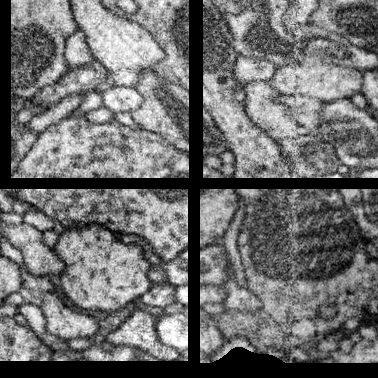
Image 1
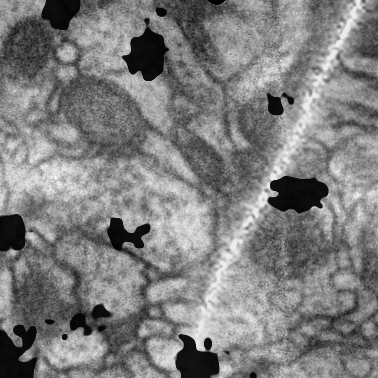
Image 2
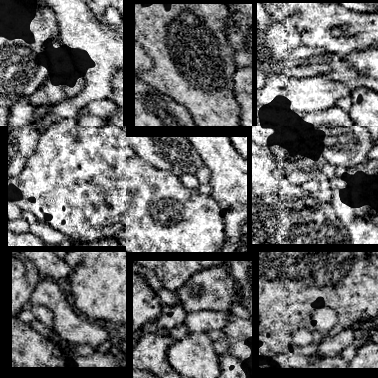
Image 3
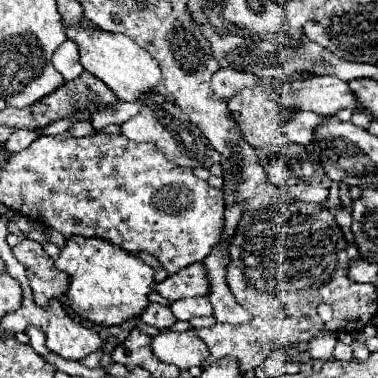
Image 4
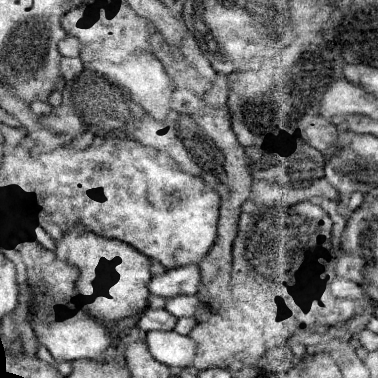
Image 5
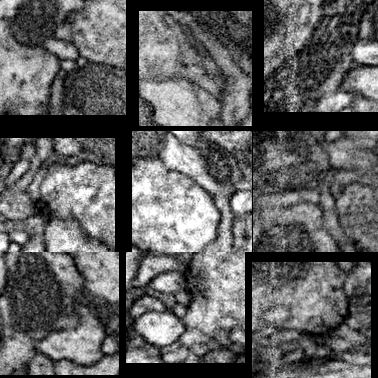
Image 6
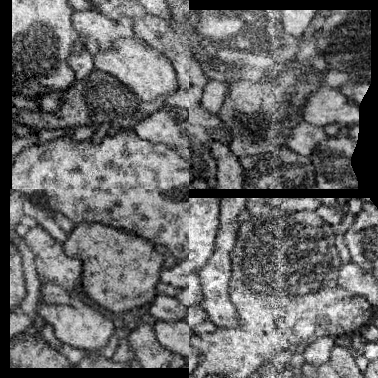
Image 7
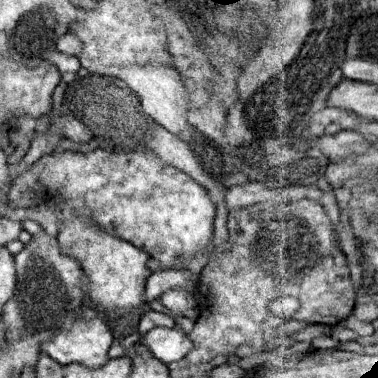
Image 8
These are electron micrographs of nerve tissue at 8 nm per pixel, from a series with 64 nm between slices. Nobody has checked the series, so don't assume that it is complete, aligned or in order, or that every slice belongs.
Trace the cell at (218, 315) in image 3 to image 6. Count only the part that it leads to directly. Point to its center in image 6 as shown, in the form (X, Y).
(168, 282)

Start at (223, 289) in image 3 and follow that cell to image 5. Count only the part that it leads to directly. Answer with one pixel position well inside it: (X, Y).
(179, 281)

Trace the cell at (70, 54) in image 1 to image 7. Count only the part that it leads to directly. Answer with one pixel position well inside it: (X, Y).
(81, 62)

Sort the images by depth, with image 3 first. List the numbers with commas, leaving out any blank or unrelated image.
3, 1, 4, 7, 5, 2, 8, 6

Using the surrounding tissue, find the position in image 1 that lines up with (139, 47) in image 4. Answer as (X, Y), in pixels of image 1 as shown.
(150, 35)

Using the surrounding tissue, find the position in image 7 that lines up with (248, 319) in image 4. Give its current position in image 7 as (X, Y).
(247, 328)

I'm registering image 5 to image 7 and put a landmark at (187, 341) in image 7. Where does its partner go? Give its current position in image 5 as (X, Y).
(178, 352)

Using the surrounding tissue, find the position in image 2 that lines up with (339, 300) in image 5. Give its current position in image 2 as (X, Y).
(342, 293)

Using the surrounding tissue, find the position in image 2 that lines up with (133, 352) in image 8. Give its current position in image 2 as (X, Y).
(130, 359)

